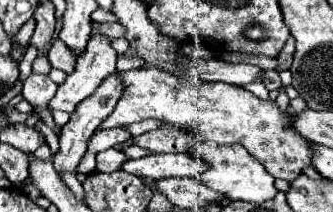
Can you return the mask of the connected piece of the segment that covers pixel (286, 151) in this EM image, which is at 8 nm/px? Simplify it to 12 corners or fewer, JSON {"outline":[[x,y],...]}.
{"outline":[[155,67],[123,71],[115,119],[239,143],[273,177],[311,165],[273,101]]}

